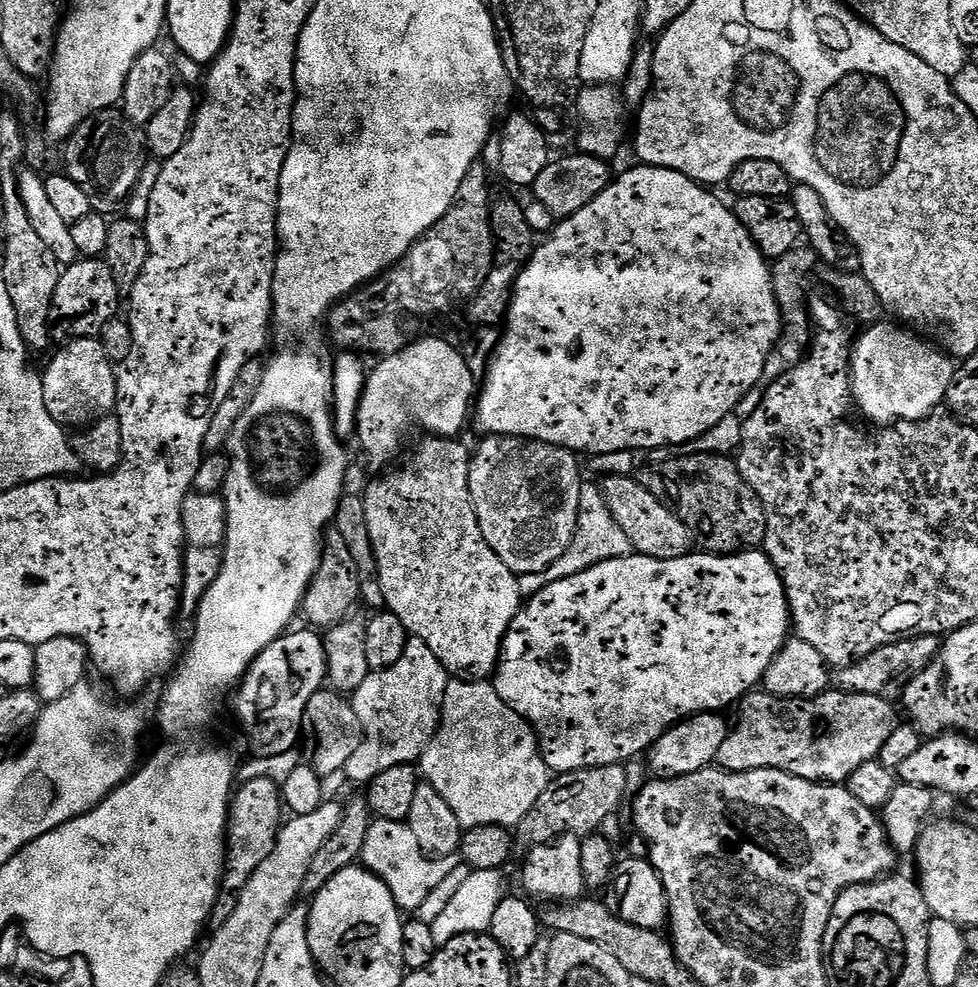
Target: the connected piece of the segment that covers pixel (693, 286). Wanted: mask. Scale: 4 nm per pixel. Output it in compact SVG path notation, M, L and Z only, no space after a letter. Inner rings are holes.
M635 166L629 172L624 172L615 177L612 183L608 185L606 190L602 190L602 194L598 194L586 206L582 206L582 210L578 210L578 214L563 217L557 223L551 232L547 233L546 238L541 239L536 245L535 252L532 253L530 262L522 270L522 274L518 278L516 288L512 292L512 305L508 308L508 319L506 327L502 332L502 339L496 346L491 363L487 365L488 381L483 381L482 387L478 392L478 403L474 408L474 416L480 419L483 430L489 436L521 436L527 440L537 440L538 442L546 442L553 444L559 448L568 448L570 451L583 454L589 452L592 456L612 456L615 452L636 452L639 448L649 450L664 446L674 446L675 444L690 442L692 439L698 438L702 434L706 434L711 427L714 427L722 418L735 413L739 402L749 391L755 389L757 385L763 381L763 367L766 366L767 356L771 354L773 349L777 347L778 341L782 335L782 321L780 311L778 310L778 302L774 294L774 286L772 285L772 270L769 261L760 253L760 248L750 238L750 234L742 226L742 222L738 222L735 211L731 207L728 208L715 196L715 191L709 190L705 185L696 183L695 180L686 178L681 172L675 172L669 168L650 168L647 166Z

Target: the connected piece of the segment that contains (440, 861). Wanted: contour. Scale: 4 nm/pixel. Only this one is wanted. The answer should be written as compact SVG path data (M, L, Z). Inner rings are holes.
M373 819L370 834L366 834L366 846L362 857L363 867L386 882L394 902L405 913L415 913L426 902L430 892L462 862L459 855L430 857L418 844L418 837L407 823L398 820Z

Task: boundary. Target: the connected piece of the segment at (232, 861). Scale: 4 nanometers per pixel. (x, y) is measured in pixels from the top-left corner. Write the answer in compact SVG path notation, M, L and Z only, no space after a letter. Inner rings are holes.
M256 776L242 784L235 789L230 805L226 867L224 878L220 881L220 896L216 900L210 921L213 929L220 928L230 918L230 914L234 914L240 891L246 886L250 874L254 874L254 870L258 870L258 866L262 866L262 862L270 858L270 850L274 850L278 834L286 820L282 788L277 781L275 784L268 776Z

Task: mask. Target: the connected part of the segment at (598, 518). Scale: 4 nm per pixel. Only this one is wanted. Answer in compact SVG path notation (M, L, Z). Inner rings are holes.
M581 483L576 533L566 550L566 554L562 554L562 558L558 558L558 562L554 562L546 570L519 577L520 595L524 598L533 596L538 594L538 590L550 586L550 582L558 582L562 578L582 574L582 570L590 570L590 566L594 566L598 562L630 556L633 555L633 552L630 538L626 538L626 534L614 518L614 514L610 514L610 506L606 502L601 485L599 483Z

